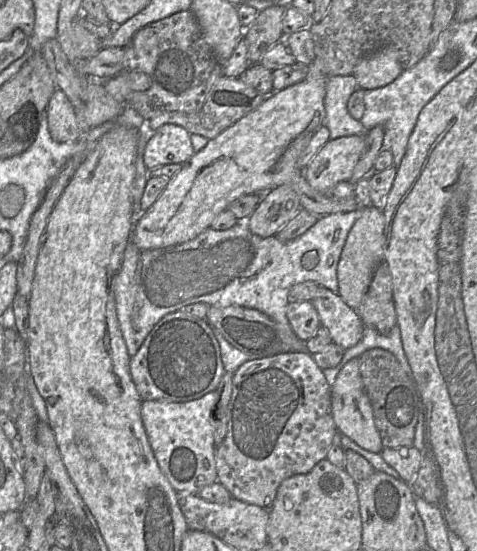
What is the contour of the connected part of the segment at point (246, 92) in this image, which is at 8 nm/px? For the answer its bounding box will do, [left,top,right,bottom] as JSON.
[145,75,265,140]

